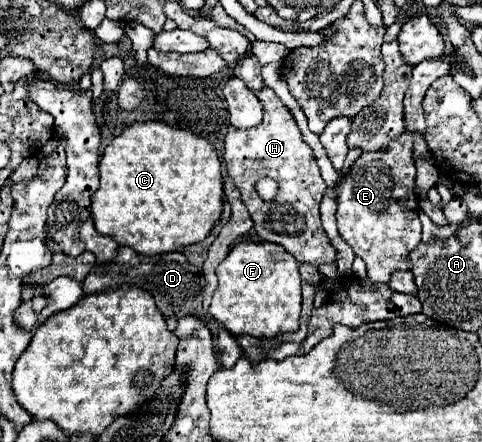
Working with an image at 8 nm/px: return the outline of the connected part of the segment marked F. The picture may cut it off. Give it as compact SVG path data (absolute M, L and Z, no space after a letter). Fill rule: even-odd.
M237 242L227 258L217 266L219 286L213 292L209 314L233 336L253 336L253 338L275 338L299 328L301 314L301 278L299 262L277 244L271 242Z

